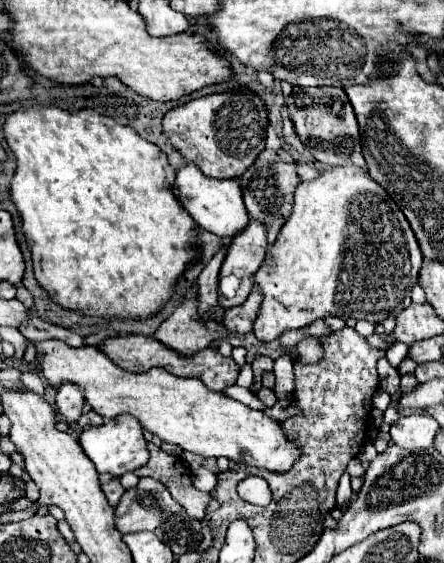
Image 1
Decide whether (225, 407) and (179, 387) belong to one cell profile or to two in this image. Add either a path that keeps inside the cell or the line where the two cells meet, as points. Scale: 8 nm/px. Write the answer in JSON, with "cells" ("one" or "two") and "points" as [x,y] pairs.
{"cells":"one","points":[[202,400]]}

